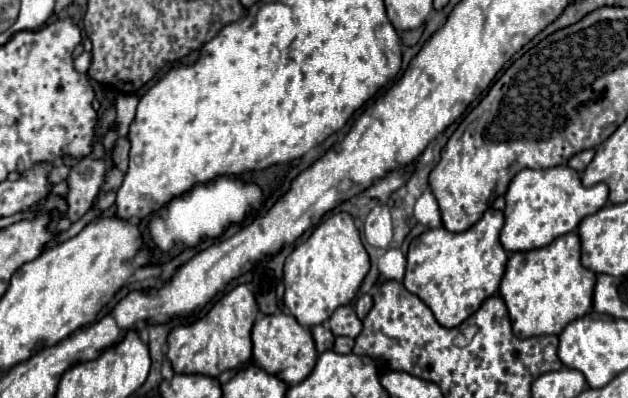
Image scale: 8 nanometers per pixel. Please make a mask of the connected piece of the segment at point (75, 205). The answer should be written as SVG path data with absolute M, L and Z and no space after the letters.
M90 156L74 162L72 172L68 176L70 190L64 196L64 200L68 202L70 222L76 222L92 208L92 202L98 196L100 186L104 182L106 170L108 168L104 160L92 160Z

